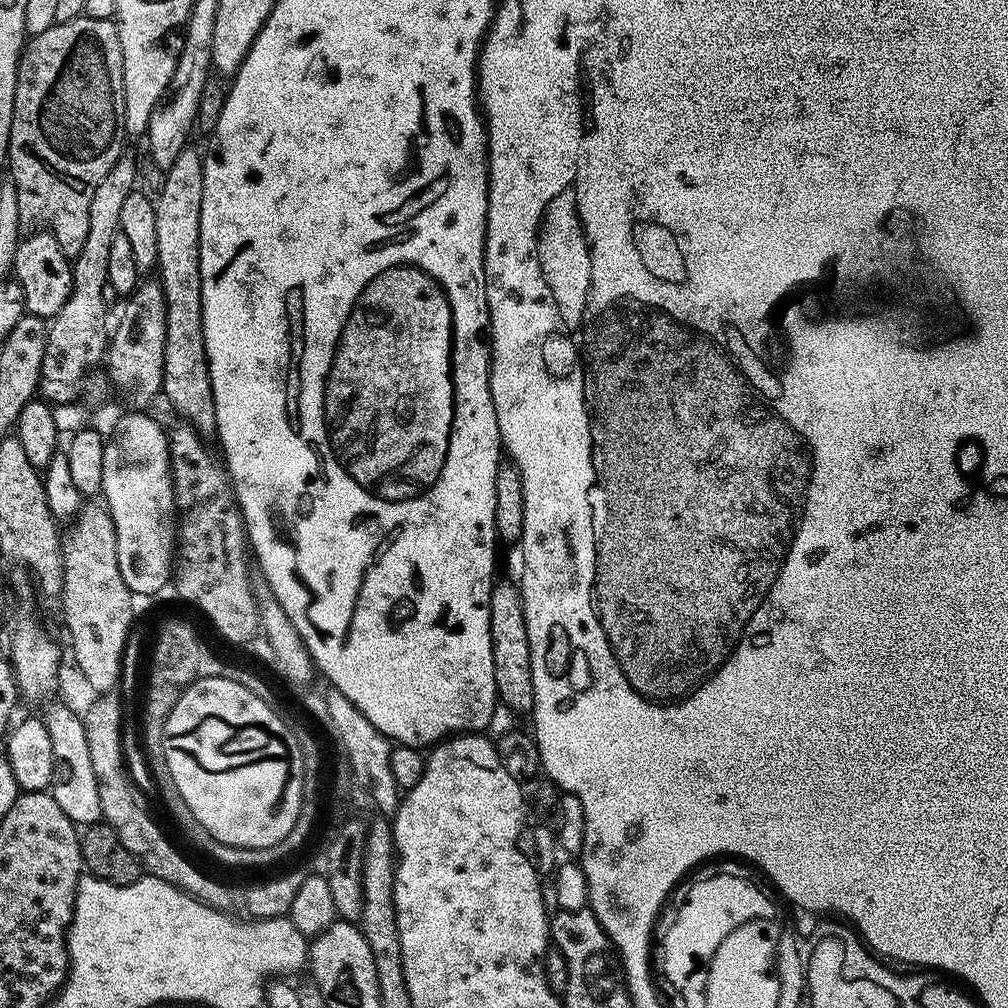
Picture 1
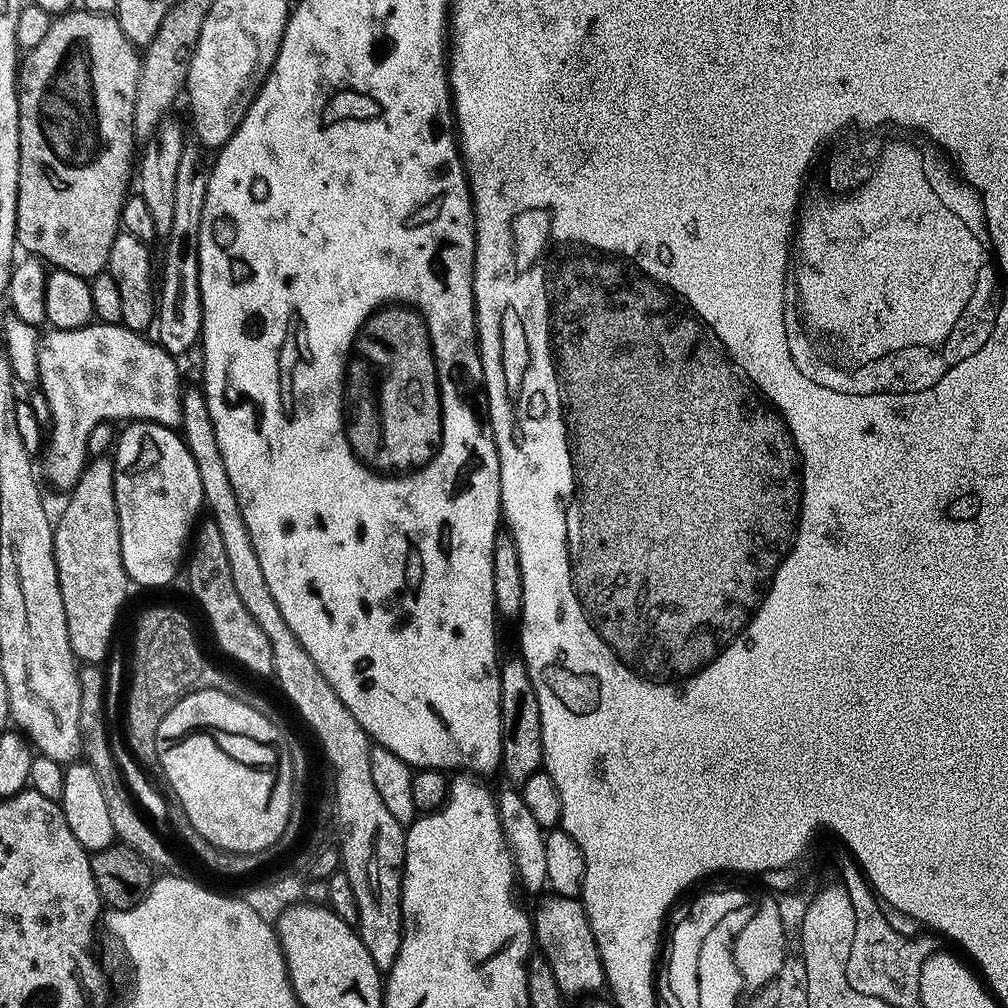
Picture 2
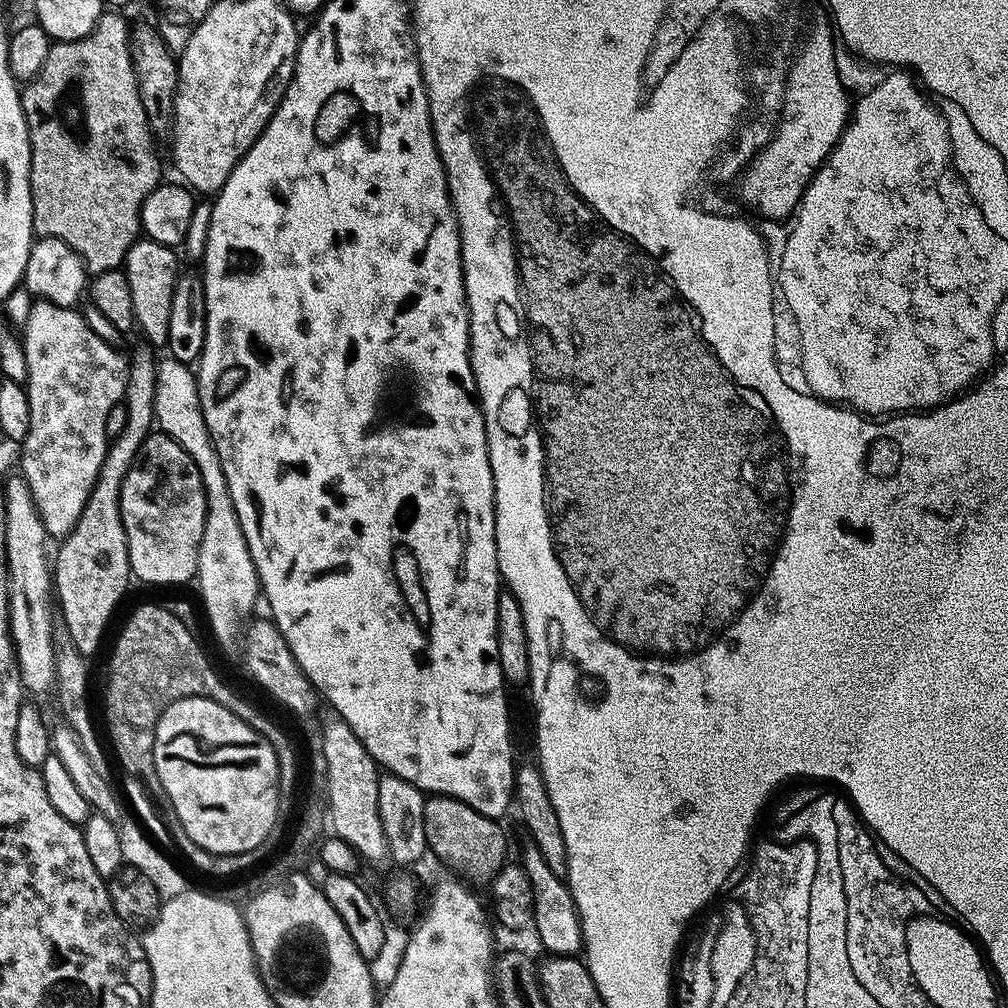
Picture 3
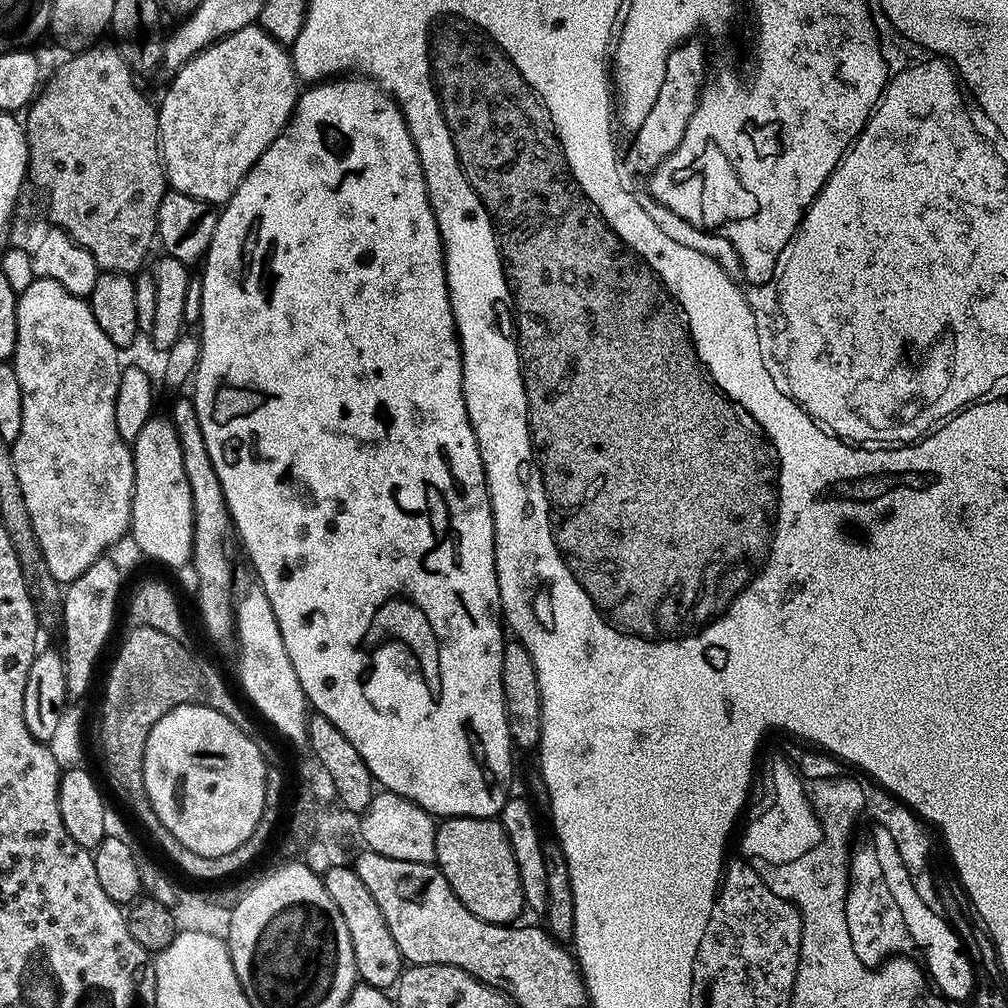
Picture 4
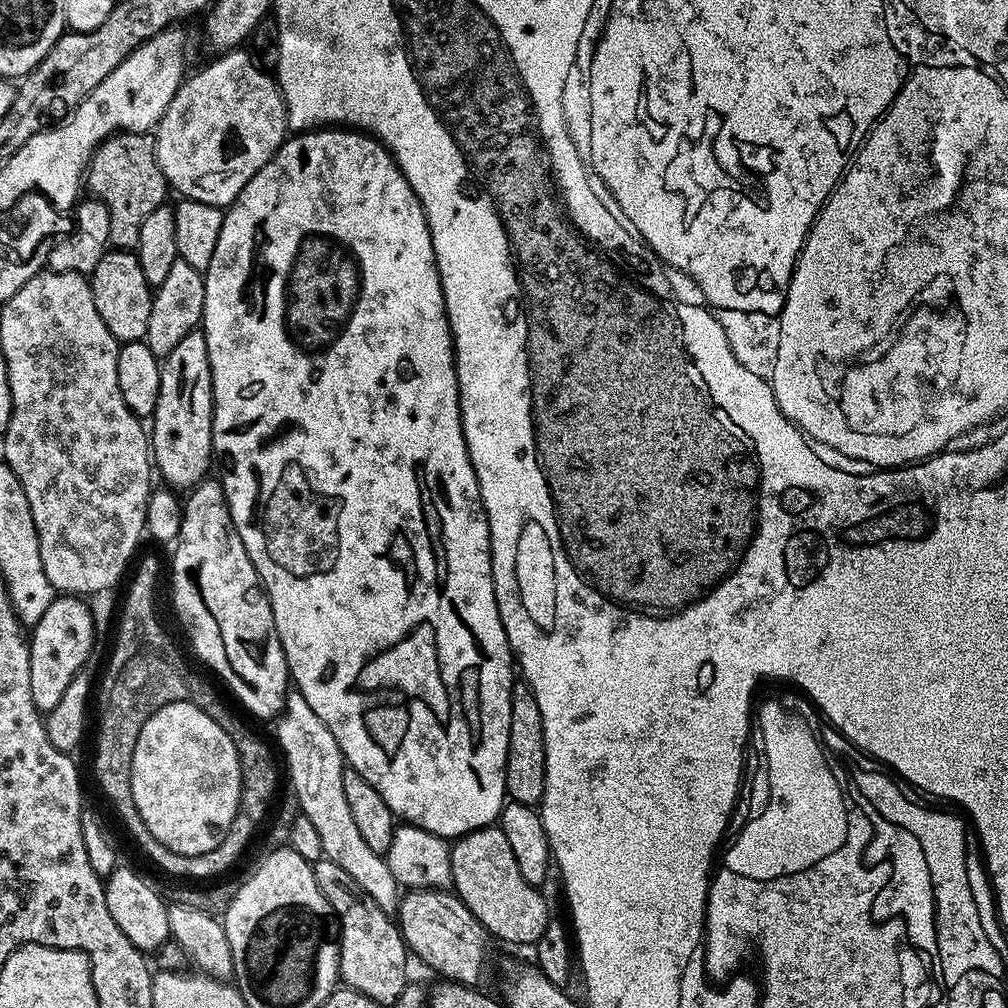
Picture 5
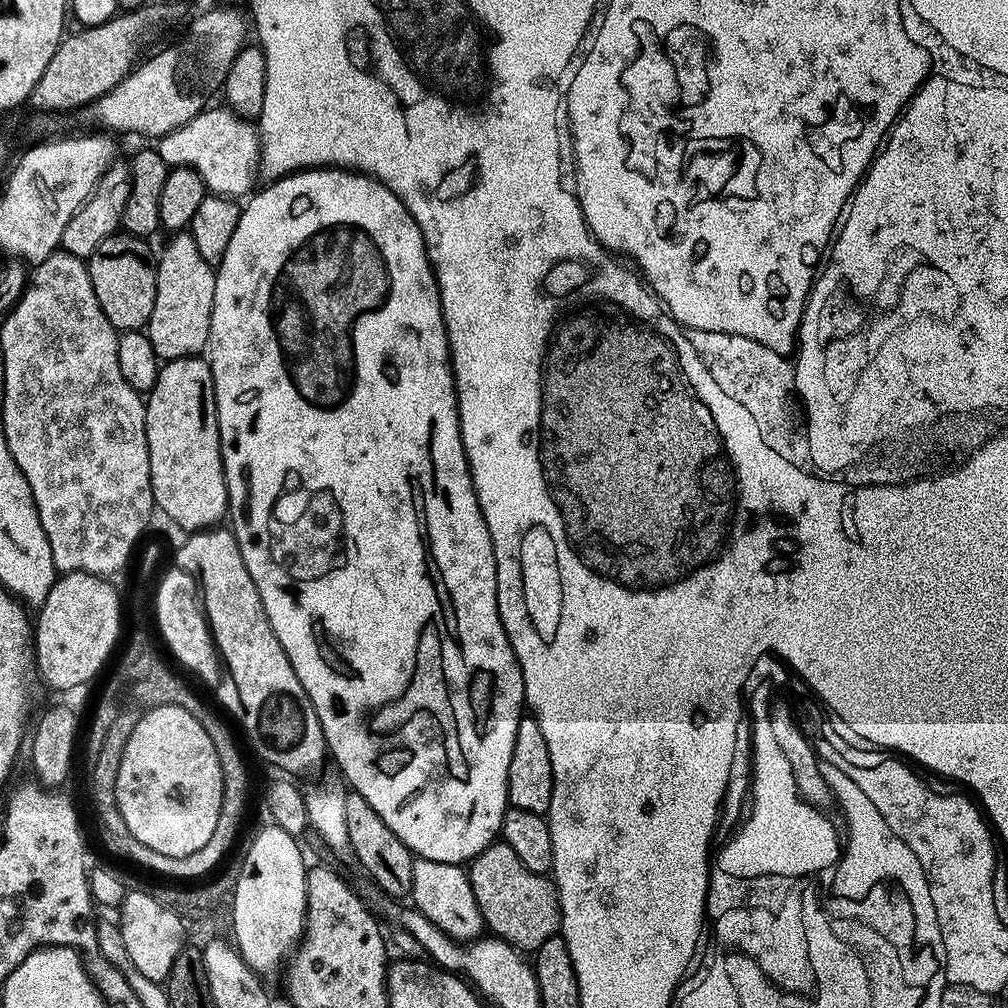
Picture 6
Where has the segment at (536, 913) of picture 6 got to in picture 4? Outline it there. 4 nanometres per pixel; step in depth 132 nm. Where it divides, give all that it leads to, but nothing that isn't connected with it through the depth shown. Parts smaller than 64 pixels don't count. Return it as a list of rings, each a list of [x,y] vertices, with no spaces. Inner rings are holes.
[[[449,816],[441,819],[436,826],[434,850],[436,851],[435,866],[445,875],[450,890],[458,896],[463,906],[466,906],[466,910],[492,924],[511,925],[521,919],[520,911],[524,912],[526,905],[518,864],[515,862],[510,838],[507,837],[506,830],[503,829],[499,819],[482,816]]]

